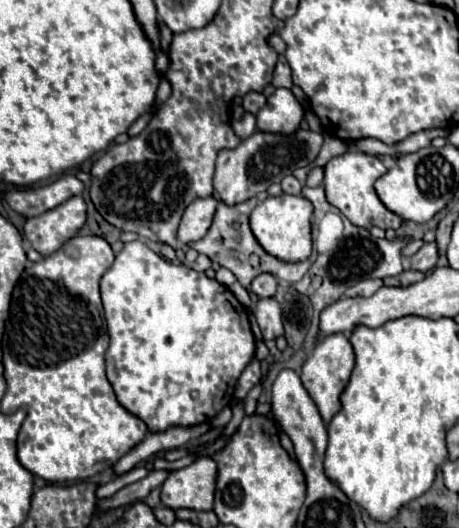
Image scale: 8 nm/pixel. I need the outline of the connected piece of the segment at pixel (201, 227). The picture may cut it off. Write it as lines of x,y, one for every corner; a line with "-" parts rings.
213,196
199,198
199,200
191,202
181,218
179,228
177,228
177,238
183,244
203,238
211,226
215,208
217,208
217,200

